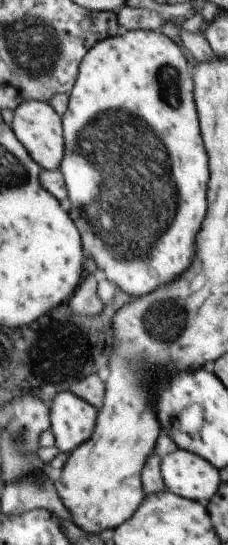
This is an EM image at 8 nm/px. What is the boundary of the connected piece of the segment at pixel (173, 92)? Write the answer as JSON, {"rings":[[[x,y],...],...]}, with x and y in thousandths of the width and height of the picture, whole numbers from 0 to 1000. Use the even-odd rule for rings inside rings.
{"rings":[[[596,53],[583,57],[531,57],[504,68],[425,77],[368,103],[346,121],[346,134],[303,172],[298,202],[268,213],[281,255],[281,290],[263,299],[259,314],[281,325],[289,345],[311,371],[298,393],[329,407],[355,429],[355,448],[386,455],[395,472],[421,477],[421,484],[456,495],[469,512],[509,514],[509,525],[561,536],[579,547],[605,547],[667,536],[675,528],[763,514],[789,506],[842,481],[851,470],[851,433],[868,429],[895,393],[904,393],[904,349],[917,336],[917,290],[904,270],[886,264],[877,235],[868,235],[868,209],[846,174],[846,136],[833,121],[798,99],[794,88],[711,57],[636,57]],[[439,323],[421,330],[430,360],[404,367],[404,327]]]}

